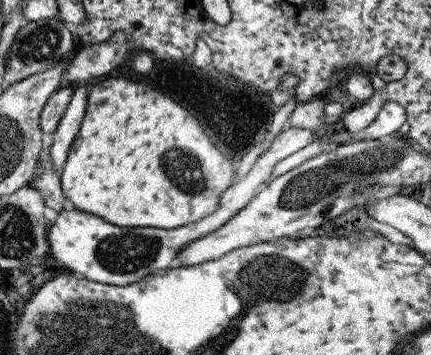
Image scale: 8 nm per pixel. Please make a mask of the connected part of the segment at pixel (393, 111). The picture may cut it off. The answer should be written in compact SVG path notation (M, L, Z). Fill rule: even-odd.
M384 102L380 110L374 116L374 120L360 133L354 135L354 139L374 140L388 134L397 134L398 127L407 120L404 108L394 102Z

